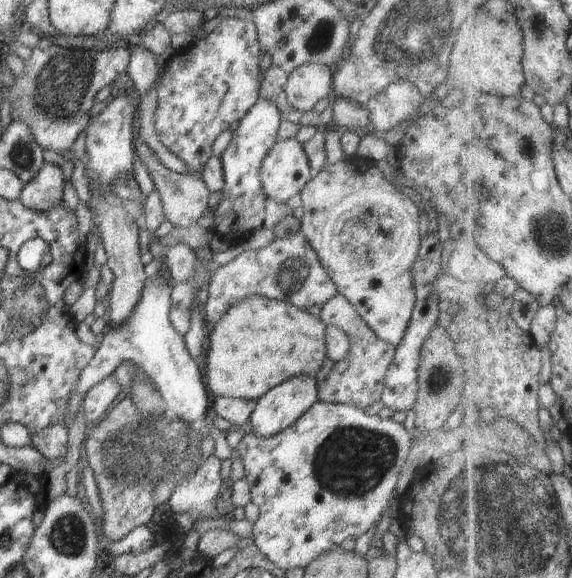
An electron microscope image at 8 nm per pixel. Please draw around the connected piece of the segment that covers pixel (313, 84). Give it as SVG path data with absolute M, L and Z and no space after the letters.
M302 64L288 76L284 94L289 105L300 112L314 110L322 98L332 97L333 67L322 64Z

